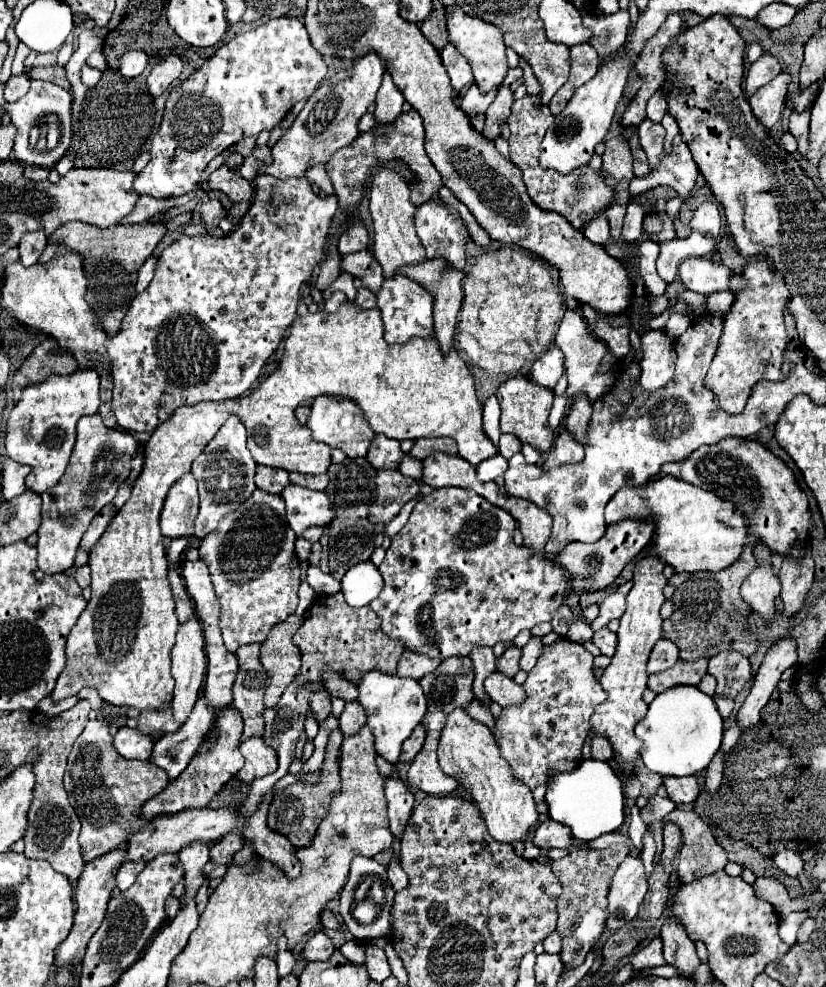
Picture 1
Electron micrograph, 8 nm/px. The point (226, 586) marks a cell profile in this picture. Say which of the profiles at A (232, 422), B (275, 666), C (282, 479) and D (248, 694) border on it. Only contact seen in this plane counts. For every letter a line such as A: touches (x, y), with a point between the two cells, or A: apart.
A: touches (227, 513)
B: touches (274, 626)
C: touches (267, 491)
D: touches (246, 644)

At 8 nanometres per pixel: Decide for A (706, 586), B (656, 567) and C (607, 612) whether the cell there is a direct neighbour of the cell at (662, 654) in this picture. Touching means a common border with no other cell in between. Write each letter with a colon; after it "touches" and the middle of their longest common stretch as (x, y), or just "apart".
A: touches (674, 643)
B: touches (649, 655)
C: apart

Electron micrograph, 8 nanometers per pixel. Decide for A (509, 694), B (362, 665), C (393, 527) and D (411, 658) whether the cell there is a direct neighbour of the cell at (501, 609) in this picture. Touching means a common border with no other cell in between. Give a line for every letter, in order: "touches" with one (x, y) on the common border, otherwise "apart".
A: apart
B: touches (382, 628)
C: touches (409, 516)
D: touches (422, 654)

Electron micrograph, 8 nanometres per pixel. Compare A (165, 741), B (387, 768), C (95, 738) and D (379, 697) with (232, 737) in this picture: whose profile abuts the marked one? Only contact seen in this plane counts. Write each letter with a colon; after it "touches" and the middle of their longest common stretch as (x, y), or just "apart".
A: touches (186, 766)
B: apart
C: touches (145, 803)
D: apart

